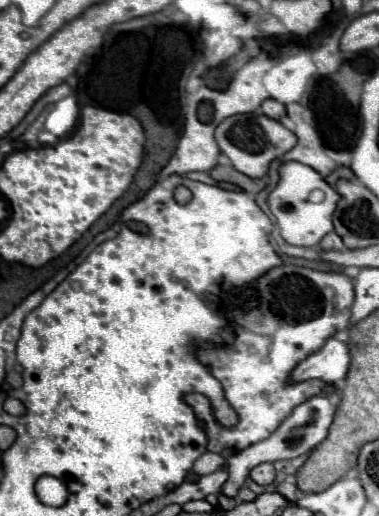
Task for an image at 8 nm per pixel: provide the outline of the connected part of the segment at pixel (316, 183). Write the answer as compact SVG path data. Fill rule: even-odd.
M284 162L284 164L280 164L280 180L274 186L274 190L268 194L266 204L268 204L270 212L276 216L280 234L288 244L312 246L314 248L314 246L320 244L320 240L328 232L334 230L332 214L334 214L334 208L336 208L338 200L340 200L338 192L314 168L310 168L306 164L300 164L300 162ZM312 190L322 190L324 200L322 202L310 202L308 194Z

